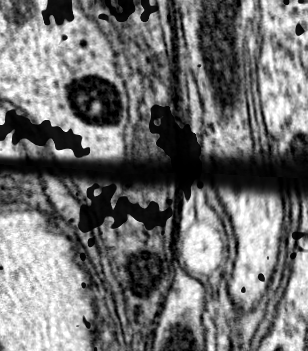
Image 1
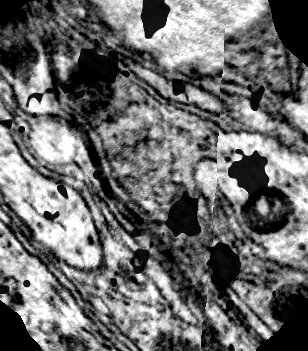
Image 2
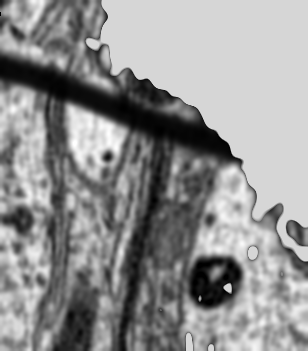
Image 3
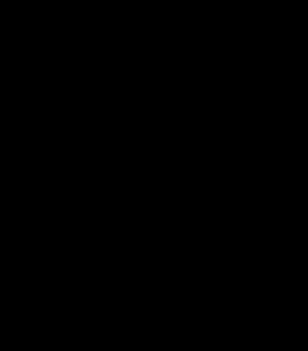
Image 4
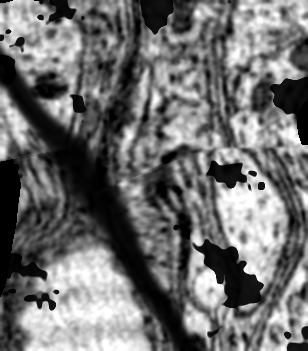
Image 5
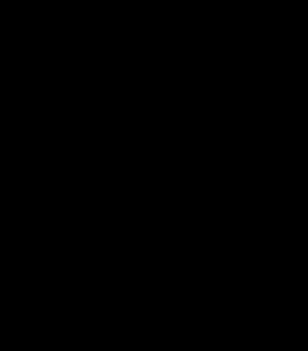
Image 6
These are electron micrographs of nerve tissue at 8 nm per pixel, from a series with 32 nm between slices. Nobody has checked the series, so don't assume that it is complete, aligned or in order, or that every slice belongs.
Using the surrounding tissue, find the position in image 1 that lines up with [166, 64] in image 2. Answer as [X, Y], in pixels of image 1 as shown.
[64, 241]

